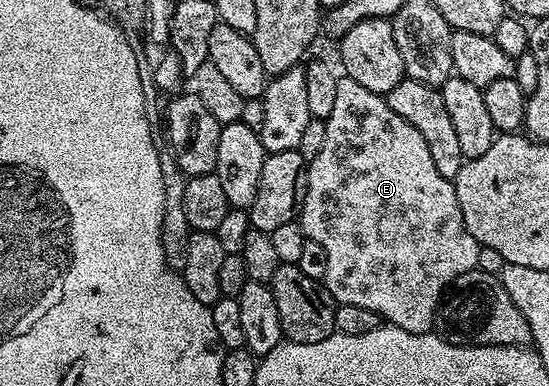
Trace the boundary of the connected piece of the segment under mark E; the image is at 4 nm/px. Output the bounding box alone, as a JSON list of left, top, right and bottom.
[298,76,479,334]

